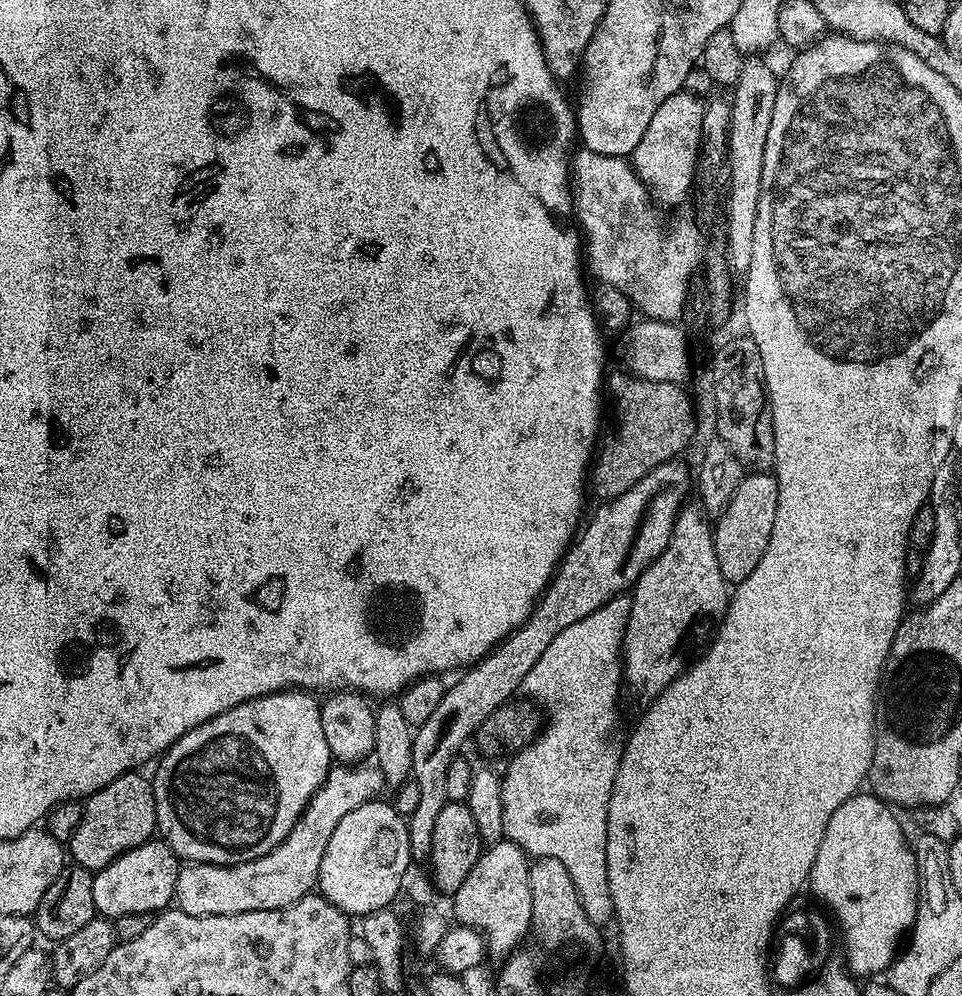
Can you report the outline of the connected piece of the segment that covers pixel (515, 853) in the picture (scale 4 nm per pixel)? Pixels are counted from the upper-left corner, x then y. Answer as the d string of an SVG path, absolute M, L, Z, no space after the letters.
M511 840L489 843L481 851L474 870L466 874L466 882L451 897L455 919L467 928L478 928L484 933L489 957L511 956L525 943L524 935L529 935L532 927L529 865L529 857Z

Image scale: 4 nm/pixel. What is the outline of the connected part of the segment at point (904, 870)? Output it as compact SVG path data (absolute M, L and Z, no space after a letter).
M875 794L864 795L846 798L846 802L830 814L826 834L822 834L822 846L818 846L818 858L814 858L814 866L808 875L813 894L840 919L844 927L844 952L848 955L846 968L856 978L887 973L912 931L920 901L916 853L900 829L897 813Z

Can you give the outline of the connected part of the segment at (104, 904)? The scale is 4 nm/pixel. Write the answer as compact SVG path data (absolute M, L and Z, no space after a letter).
M160 838L150 839L142 846L122 854L93 875L97 913L104 918L115 918L122 914L156 914L167 909L176 895L181 867L180 857Z

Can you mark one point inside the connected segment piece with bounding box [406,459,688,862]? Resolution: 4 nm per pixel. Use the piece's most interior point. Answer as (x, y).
(620, 541)

